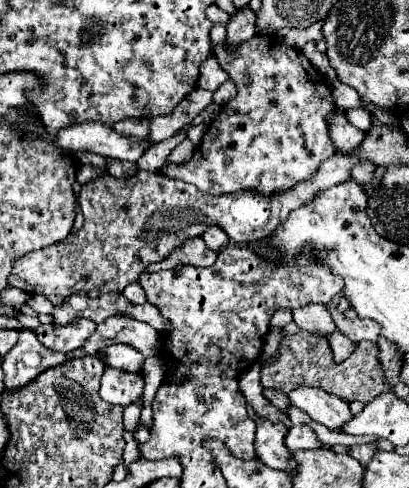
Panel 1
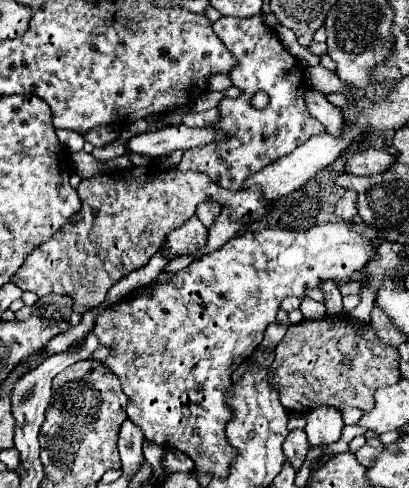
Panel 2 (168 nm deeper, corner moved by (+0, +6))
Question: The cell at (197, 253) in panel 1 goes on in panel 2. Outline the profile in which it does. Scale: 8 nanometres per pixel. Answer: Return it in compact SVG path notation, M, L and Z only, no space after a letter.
M193 216L181 228L171 232L167 236L167 240L169 240L167 258L175 258L179 254L193 254L197 248L201 248L205 244L207 228L203 226L203 222L197 216Z

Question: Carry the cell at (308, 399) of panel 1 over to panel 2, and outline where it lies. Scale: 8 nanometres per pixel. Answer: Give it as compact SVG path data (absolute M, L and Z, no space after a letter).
M315 408L305 418L307 418L307 426L303 430L307 434L309 448L337 442L345 426L341 420L341 412L335 408Z

